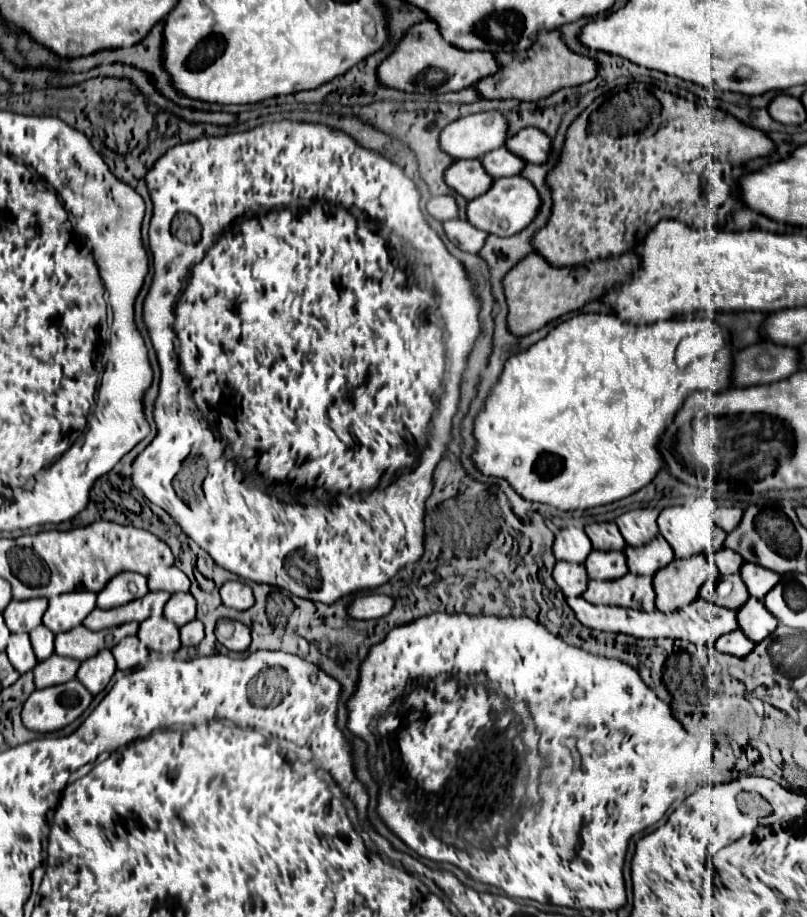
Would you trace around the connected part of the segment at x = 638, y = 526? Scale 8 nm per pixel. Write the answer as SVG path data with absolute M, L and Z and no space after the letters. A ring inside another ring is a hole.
M637 508L615 518L615 524L629 546L643 546L659 534L657 516L659 508Z

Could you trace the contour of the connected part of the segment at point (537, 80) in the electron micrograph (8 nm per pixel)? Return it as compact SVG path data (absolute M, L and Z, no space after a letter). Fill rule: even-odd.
M553 30L553 32L543 32L535 40L535 44L531 48L527 48L525 52L515 52L513 60L507 62L505 68L501 68L497 74L481 80L481 84L477 84L475 88L483 94L483 98L489 98L489 100L493 100L493 98L497 98L497 100L505 100L505 98L539 100L561 88L585 84L585 82L593 80L597 76L597 72L599 72L597 60L569 50L569 46L563 42L561 32Z

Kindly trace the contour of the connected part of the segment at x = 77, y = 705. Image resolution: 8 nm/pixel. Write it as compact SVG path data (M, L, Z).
M69 680L59 686L35 690L27 698L21 718L29 730L55 732L79 718L91 700L91 692L79 680Z

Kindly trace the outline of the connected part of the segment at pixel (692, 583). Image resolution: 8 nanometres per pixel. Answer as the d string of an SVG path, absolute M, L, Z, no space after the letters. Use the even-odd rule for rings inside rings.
M697 554L685 560L673 560L669 568L661 568L653 576L655 606L661 612L673 612L699 596L699 588L711 578L717 576L717 568L707 560L705 554Z

